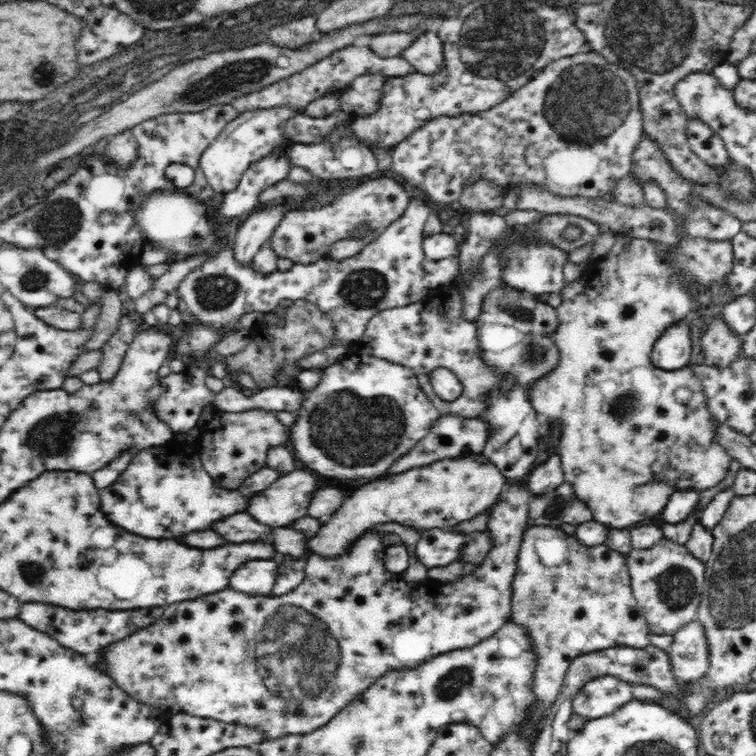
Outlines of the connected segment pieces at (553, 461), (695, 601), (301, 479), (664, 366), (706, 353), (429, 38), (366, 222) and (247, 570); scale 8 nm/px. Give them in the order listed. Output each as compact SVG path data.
M558 455L550 456L544 464L535 466L528 476L528 490L533 496L546 494L565 483L564 470Z
M663 538L647 549L632 548L625 554L625 566L628 567L633 595L640 605L651 634L673 634L685 624L696 621L701 592L706 586L705 563L698 560L685 547L673 540Z
M294 470L288 475L278 478L262 492L251 496L251 506L246 508L246 513L252 512L254 518L258 518L262 523L272 525L274 528L298 522L299 518L308 516L308 506L310 506L312 495L324 483L326 483L324 478L320 478L319 474L312 473L312 470Z
M688 319L668 327L654 343L650 358L654 366L667 372L681 373L690 364L692 331Z
M720 315L707 319L706 331L700 338L700 354L709 367L726 368L736 360L741 338Z
M426 32L401 52L401 57L418 72L433 75L444 66L443 44L434 32Z
M378 178L364 184L356 184L347 192L340 194L332 204L320 206L316 210L290 210L276 226L270 236L270 245L279 257L288 258L295 264L312 264L321 256L328 255L331 244L348 238L358 227L383 230L392 224L402 213L411 199L403 184L392 178Z
M272 559L250 560L229 579L229 587L249 595L271 596L279 578L279 564Z

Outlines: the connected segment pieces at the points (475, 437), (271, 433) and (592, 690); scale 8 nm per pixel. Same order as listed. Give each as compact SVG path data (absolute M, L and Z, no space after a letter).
M441 415L432 425L428 436L418 441L416 446L403 458L400 458L384 475L398 475L412 468L433 464L442 459L458 458L470 454L478 454L484 451L488 442L489 426L478 418L466 418L458 415Z
M254 408L244 412L220 412L210 431L200 431L201 465L216 485L238 488L250 474L267 466L270 448L286 445L289 438L289 428L274 416L272 410Z
M614 676L596 677L586 683L571 700L573 712L586 721L609 716L632 700L632 686Z

